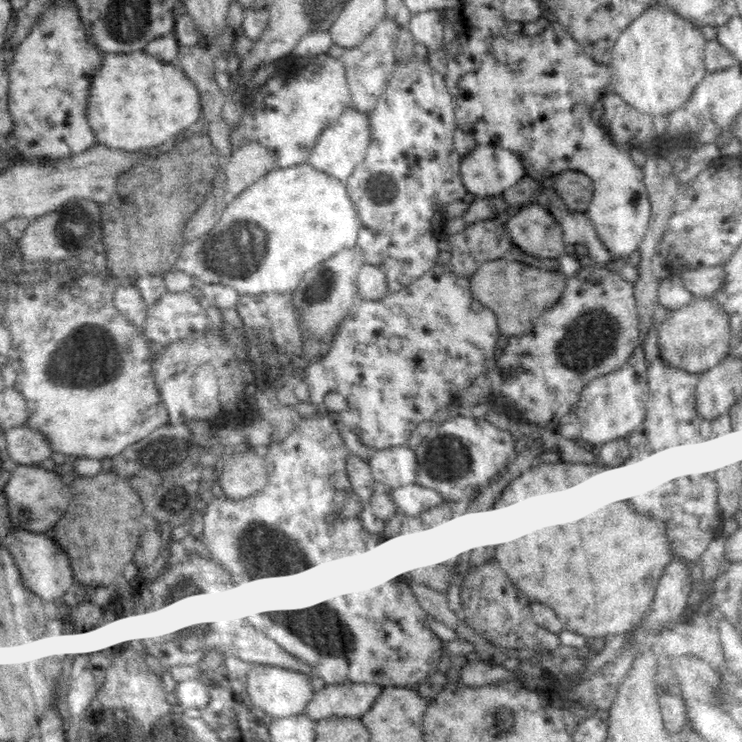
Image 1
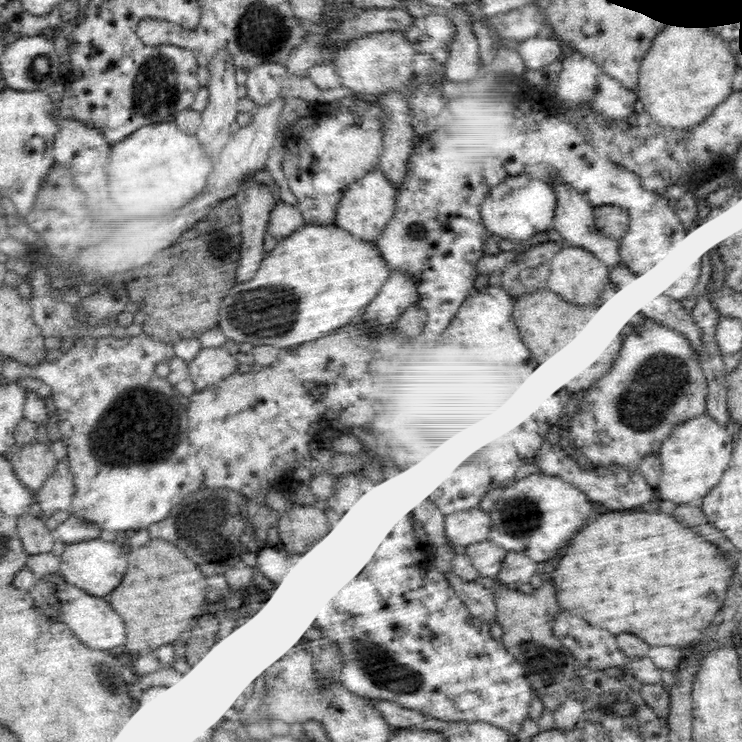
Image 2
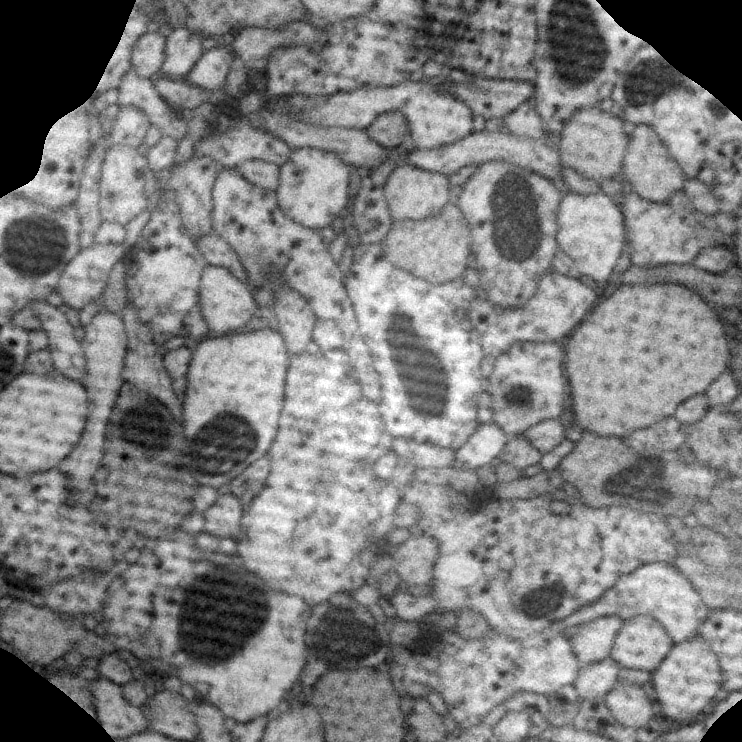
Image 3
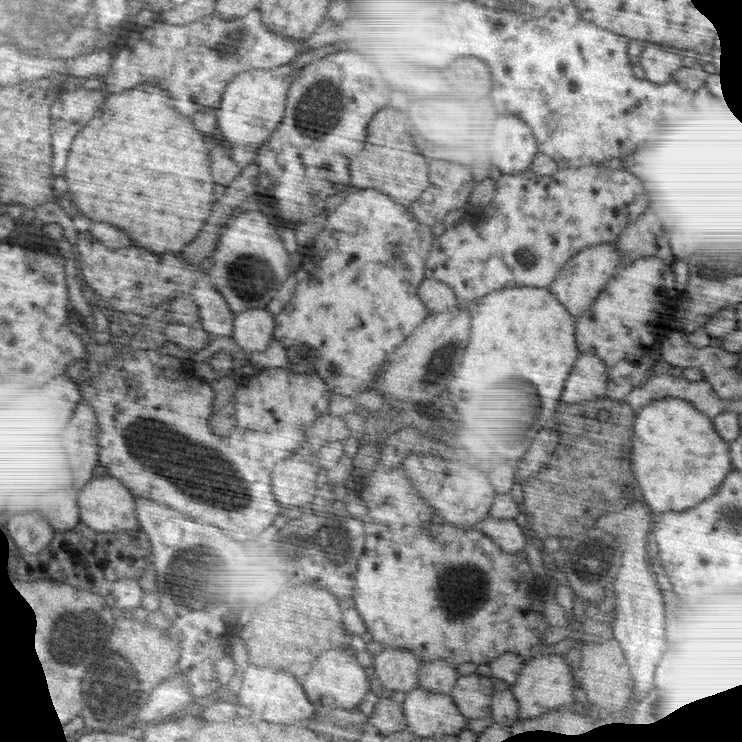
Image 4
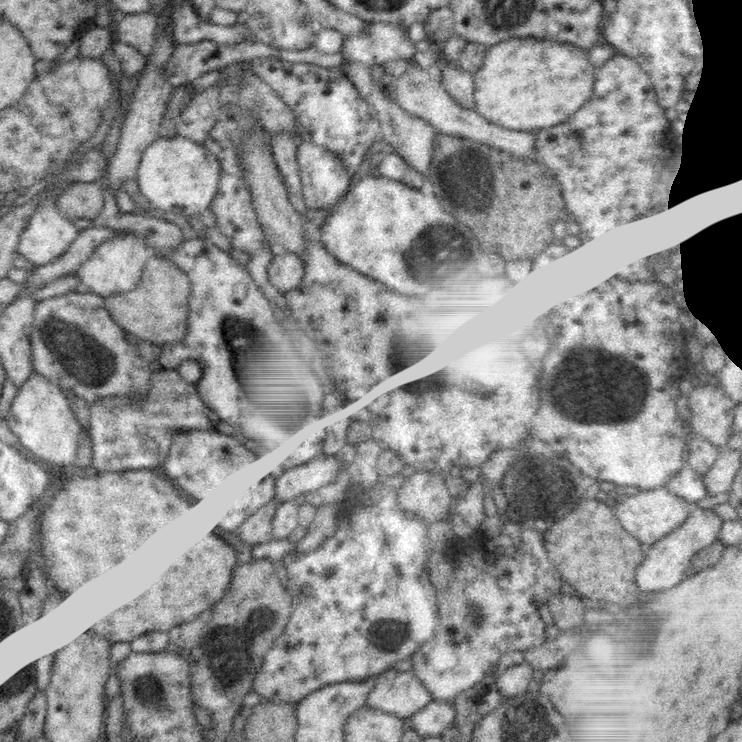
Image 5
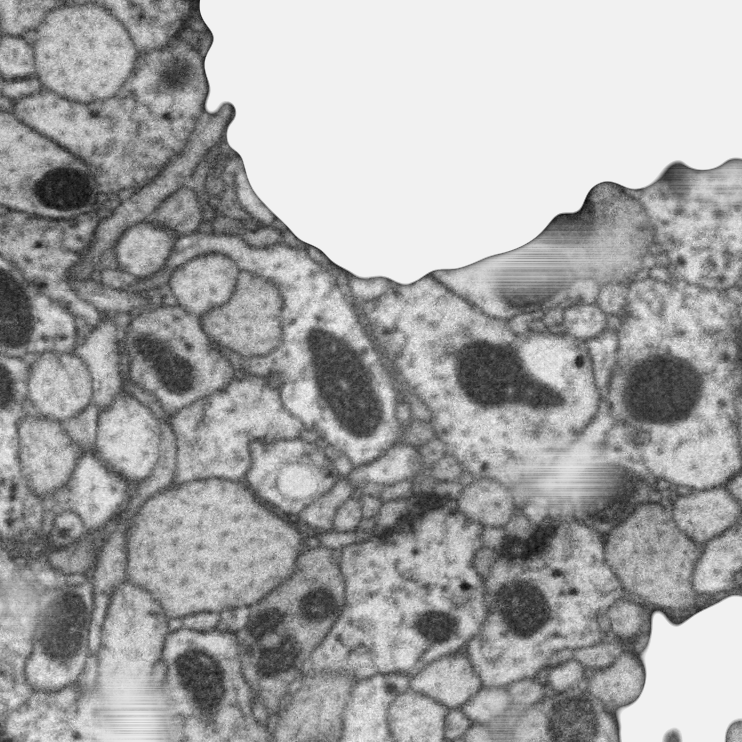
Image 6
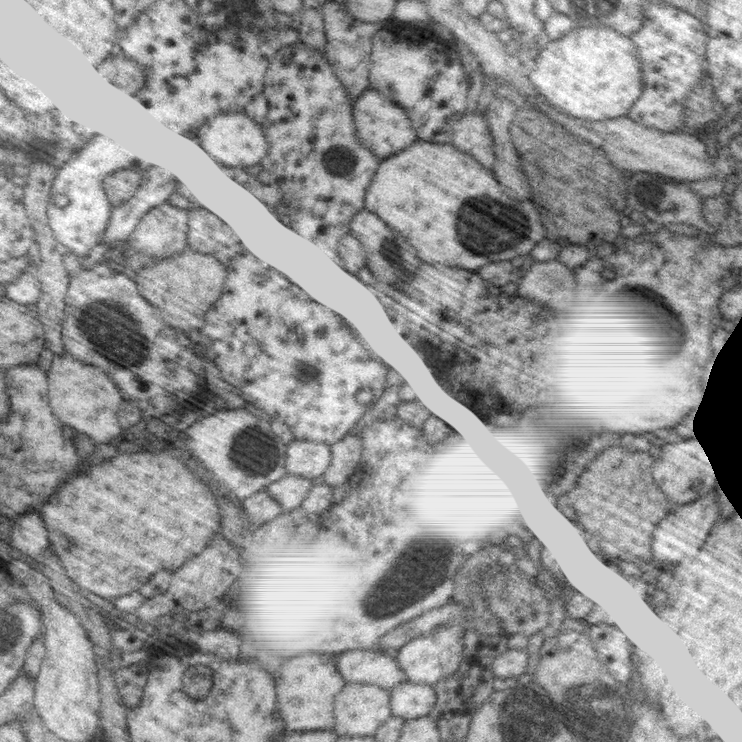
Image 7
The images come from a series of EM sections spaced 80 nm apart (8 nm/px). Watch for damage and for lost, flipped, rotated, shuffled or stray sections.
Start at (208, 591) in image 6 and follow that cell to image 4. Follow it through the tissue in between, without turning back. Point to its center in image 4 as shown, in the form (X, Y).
(138, 165)

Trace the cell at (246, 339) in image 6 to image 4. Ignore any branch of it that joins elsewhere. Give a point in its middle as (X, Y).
(391, 161)

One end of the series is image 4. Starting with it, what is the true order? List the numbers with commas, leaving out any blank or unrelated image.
4, 1, 7, 2, 3, 5, 6

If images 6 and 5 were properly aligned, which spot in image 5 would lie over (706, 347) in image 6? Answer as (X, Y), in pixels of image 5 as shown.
(644, 349)

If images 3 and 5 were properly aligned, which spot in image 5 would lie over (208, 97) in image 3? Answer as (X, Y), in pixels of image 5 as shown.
(161, 40)

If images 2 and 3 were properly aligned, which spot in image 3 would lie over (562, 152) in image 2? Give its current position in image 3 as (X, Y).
(305, 113)

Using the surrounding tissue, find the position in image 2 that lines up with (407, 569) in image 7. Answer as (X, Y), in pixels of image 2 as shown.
(385, 649)

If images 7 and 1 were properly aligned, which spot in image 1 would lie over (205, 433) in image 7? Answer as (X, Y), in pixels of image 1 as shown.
(493, 442)

